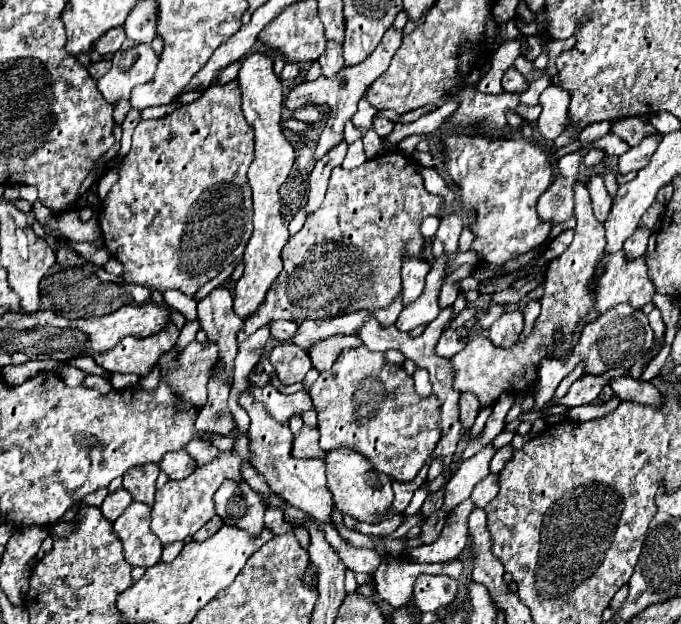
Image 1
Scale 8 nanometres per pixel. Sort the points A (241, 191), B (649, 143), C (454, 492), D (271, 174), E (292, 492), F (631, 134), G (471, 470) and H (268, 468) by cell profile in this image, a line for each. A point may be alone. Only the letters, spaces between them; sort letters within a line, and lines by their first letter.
A
B
C G
D
E H
F

